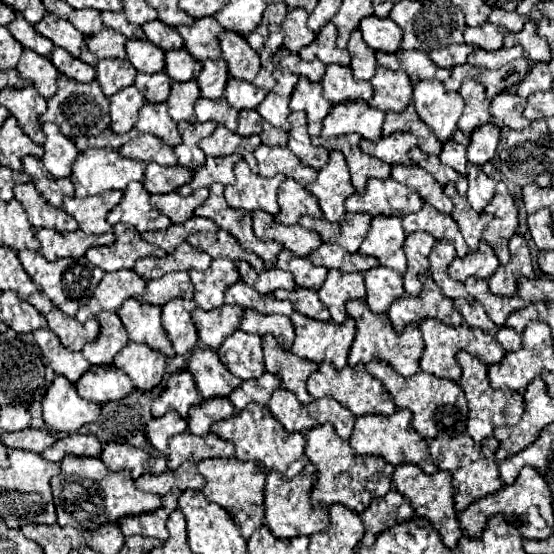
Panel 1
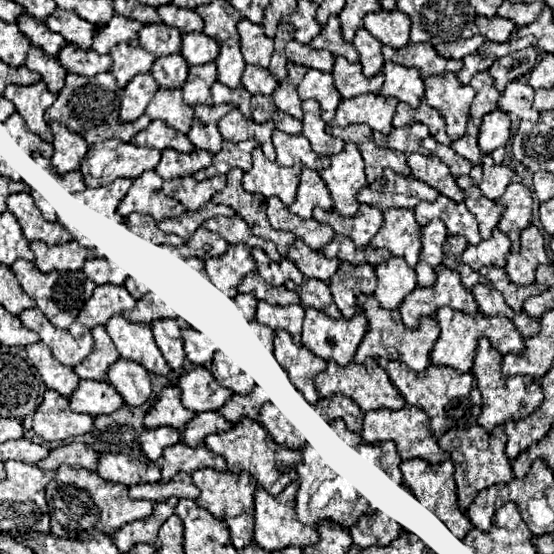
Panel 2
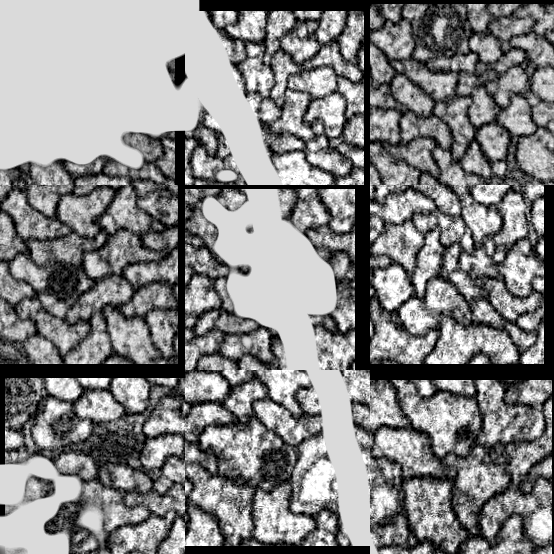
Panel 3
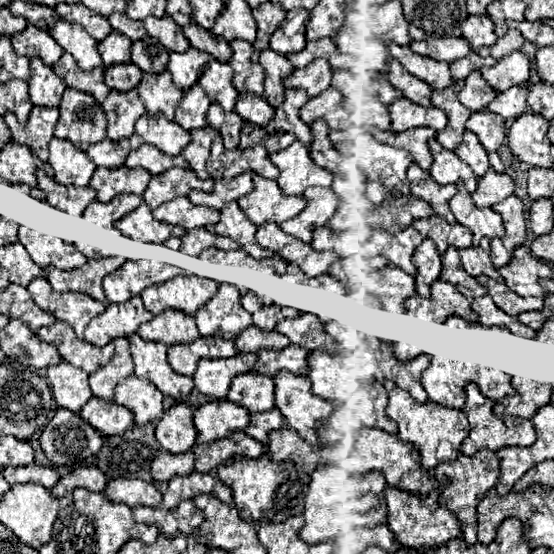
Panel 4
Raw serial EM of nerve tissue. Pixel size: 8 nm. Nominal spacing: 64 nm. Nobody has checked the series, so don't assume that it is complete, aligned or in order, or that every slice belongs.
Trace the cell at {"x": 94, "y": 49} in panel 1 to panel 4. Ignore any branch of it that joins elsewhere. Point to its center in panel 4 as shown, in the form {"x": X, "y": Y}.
{"x": 116, "y": 48}

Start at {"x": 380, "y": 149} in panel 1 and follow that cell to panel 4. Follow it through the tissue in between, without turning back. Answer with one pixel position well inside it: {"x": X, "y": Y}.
{"x": 417, "y": 142}

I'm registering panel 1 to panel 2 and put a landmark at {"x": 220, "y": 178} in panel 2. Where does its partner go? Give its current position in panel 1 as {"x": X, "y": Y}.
{"x": 204, "y": 195}

